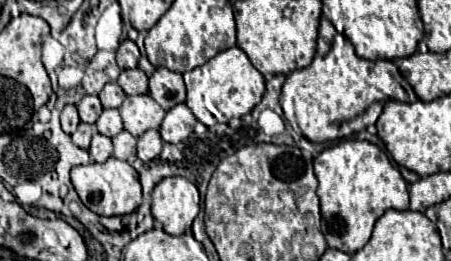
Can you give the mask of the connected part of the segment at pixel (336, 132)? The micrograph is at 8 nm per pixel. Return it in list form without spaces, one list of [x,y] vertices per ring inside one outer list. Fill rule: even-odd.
[[[336,33],[332,39],[332,47],[324,59],[316,57],[308,67],[292,71],[286,77],[280,99],[284,99],[286,111],[288,109],[296,111],[296,121],[306,139],[314,143],[344,139],[352,133],[366,129],[368,125],[374,125],[386,101],[392,101],[392,99],[396,101],[409,99],[411,103],[422,101],[418,99],[418,95],[412,89],[412,83],[404,79],[404,75],[400,73],[394,61],[396,59],[392,61],[360,59],[354,53],[354,47],[350,45],[350,41],[344,35]]]

